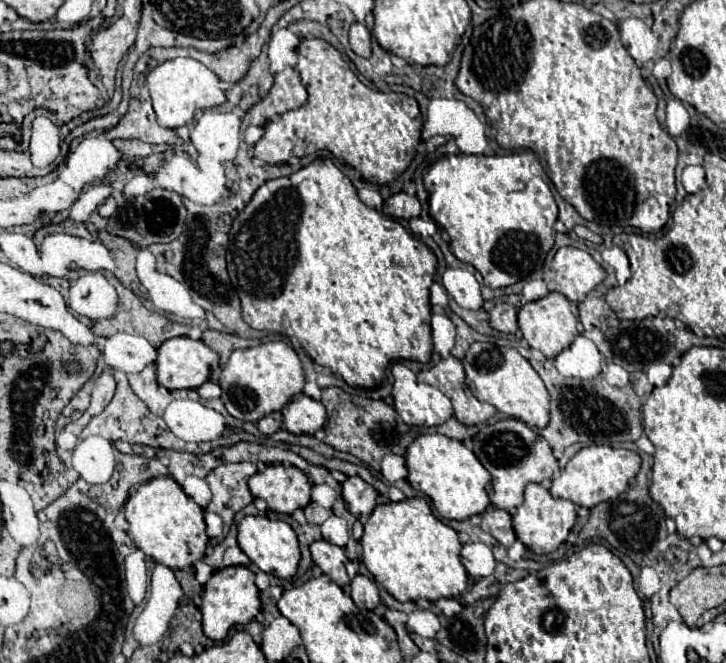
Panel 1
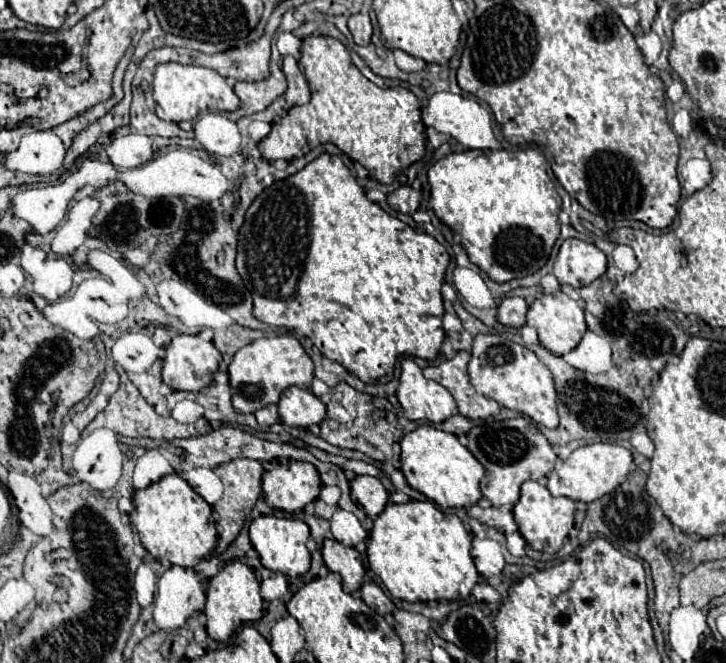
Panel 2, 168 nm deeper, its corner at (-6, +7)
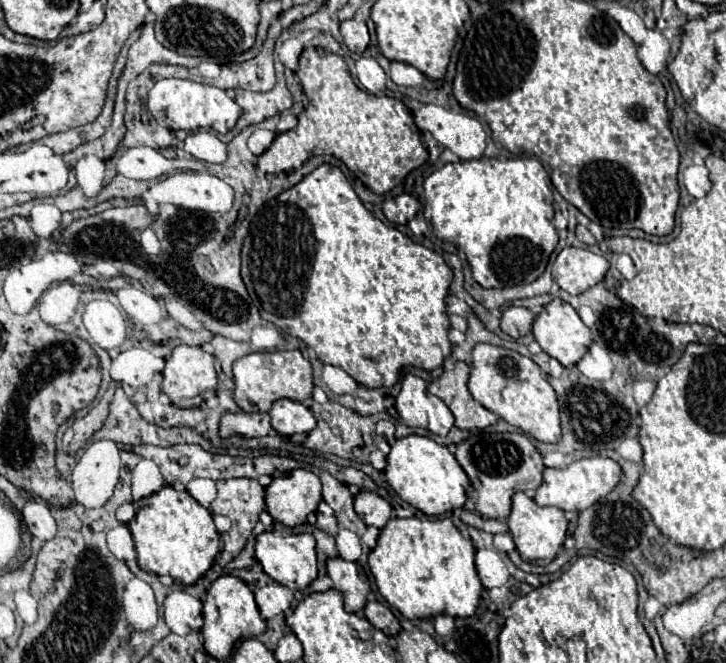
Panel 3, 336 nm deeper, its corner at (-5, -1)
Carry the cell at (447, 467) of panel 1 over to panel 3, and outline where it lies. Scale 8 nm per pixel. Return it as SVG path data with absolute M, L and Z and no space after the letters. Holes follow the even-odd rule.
M415 434L395 440L391 454L387 456L385 476L391 488L405 502L425 512L427 516L439 516L463 508L467 502L467 488L471 486L471 480L467 480L467 474L463 472L463 468L459 468L459 462L447 450L447 446L441 446L427 436Z

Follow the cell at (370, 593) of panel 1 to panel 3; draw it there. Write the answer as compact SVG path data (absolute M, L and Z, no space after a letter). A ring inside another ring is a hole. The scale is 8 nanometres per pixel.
M369 600L369 602L365 604L365 608L363 608L363 614L365 614L365 618L367 618L375 628L379 628L381 632L385 632L387 636L395 636L395 634L401 630L399 620L393 616L393 612L391 612L385 604L381 604L381 602L377 602L377 600Z

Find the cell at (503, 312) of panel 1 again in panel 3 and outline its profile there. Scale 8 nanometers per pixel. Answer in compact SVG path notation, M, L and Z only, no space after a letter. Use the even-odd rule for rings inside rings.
M509 306L503 310L501 316L501 330L507 332L511 338L521 338L525 334L531 332L531 324L533 324L533 314L527 308L521 306Z

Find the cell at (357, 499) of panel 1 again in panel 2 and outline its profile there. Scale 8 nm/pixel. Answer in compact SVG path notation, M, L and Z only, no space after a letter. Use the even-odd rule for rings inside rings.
M356 476L350 482L350 490L352 500L358 502L370 518L378 516L388 504L388 492L382 482L374 476Z

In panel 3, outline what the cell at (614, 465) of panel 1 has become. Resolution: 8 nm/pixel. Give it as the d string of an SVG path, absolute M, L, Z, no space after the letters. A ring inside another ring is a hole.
M603 456L581 458L565 468L545 468L543 484L537 488L533 498L539 506L555 506L565 512L567 510L581 512L581 510L589 508L591 504L599 502L603 496L607 496L607 492L611 492L611 488L615 488L615 484L619 484L621 476L623 476L621 466L611 458L603 458Z

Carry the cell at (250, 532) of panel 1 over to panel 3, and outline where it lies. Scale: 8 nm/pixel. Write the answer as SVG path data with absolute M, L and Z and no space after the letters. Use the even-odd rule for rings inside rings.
M263 532L255 542L255 556L263 570L279 584L291 590L303 590L317 578L317 556L315 556L315 538L311 534L289 534L281 536L275 532Z

